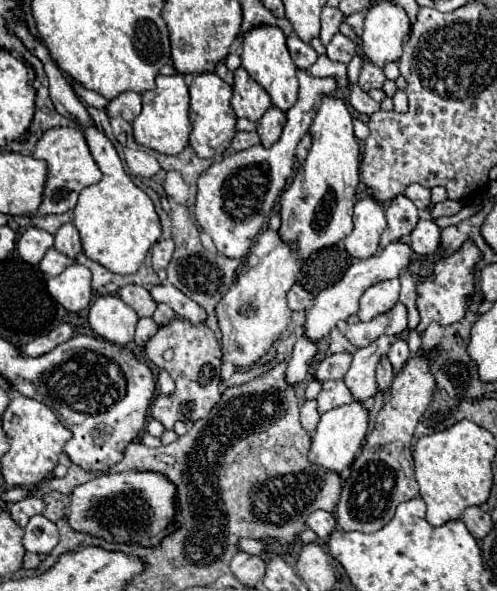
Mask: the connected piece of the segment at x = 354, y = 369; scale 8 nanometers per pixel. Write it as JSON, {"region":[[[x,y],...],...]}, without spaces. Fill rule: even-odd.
{"region":[[[384,336],[378,338],[376,342],[372,342],[370,346],[360,348],[354,358],[352,358],[352,366],[344,376],[344,384],[348,386],[352,400],[364,404],[368,402],[376,392],[378,392],[378,384],[374,378],[374,368],[380,356],[388,354],[390,344],[396,340],[396,336]]]}

